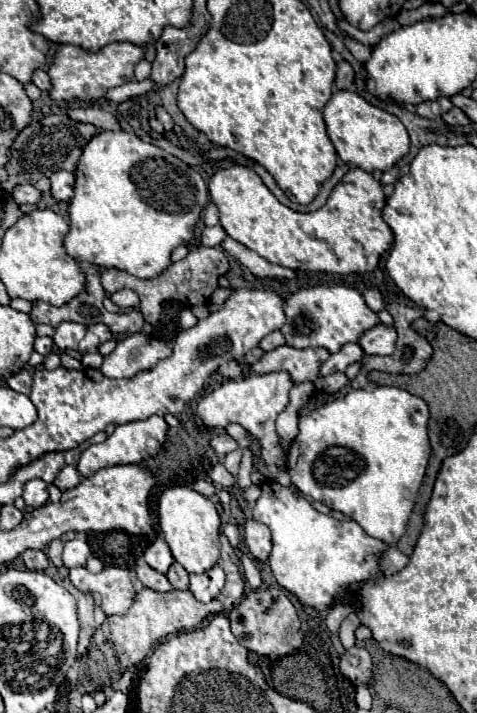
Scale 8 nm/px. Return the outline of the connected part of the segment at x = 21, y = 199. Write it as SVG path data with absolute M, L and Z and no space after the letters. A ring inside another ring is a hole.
M17 185L11 193L11 197L15 199L15 203L23 205L23 203L39 203L41 199L41 191L35 189L33 185Z

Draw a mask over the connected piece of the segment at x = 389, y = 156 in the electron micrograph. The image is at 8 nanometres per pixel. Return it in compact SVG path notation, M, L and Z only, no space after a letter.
M335 91L323 109L323 117L327 125L327 135L335 145L337 155L345 163L355 165L367 173L389 171L403 155L409 153L411 141L403 123L383 109L369 105L357 93Z

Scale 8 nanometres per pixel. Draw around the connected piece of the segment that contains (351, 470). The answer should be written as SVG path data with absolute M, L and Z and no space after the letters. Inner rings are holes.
M353 389L345 397L299 417L299 435L295 437L287 453L287 471L301 495L321 501L335 511L341 511L343 515L357 521L371 537L393 545L405 533L405 525L413 511L431 455L427 421L429 409L425 401L403 389Z

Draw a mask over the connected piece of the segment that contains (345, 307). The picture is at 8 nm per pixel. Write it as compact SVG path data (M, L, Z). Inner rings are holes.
M319 285L311 289L301 289L287 299L287 323L281 327L287 345L305 347L325 347L337 353L347 343L357 343L365 331L379 325L379 317L371 311L363 295L347 285Z

